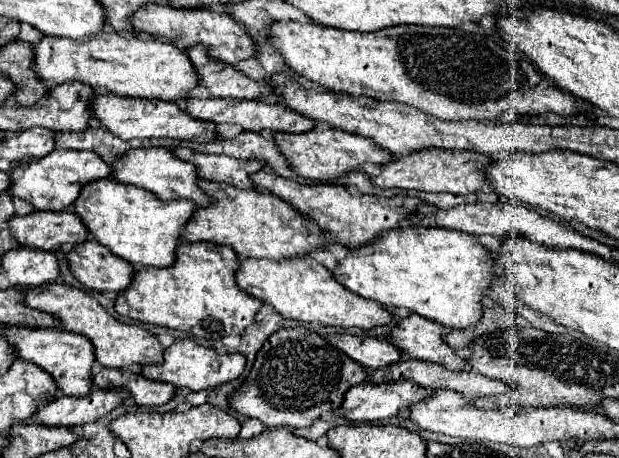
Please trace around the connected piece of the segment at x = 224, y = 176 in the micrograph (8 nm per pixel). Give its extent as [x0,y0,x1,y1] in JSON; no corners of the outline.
[172,146,264,188]

